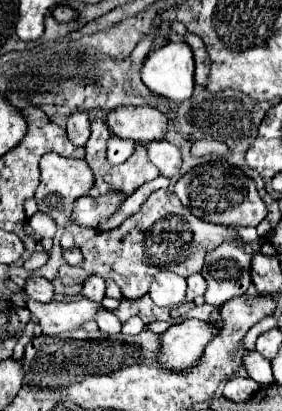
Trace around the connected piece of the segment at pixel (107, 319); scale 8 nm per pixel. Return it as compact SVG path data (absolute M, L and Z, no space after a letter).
M104 308L96 312L94 320L96 320L98 328L106 334L118 334L120 328L122 328L122 322L116 318L116 314L112 314L110 310L104 310Z

